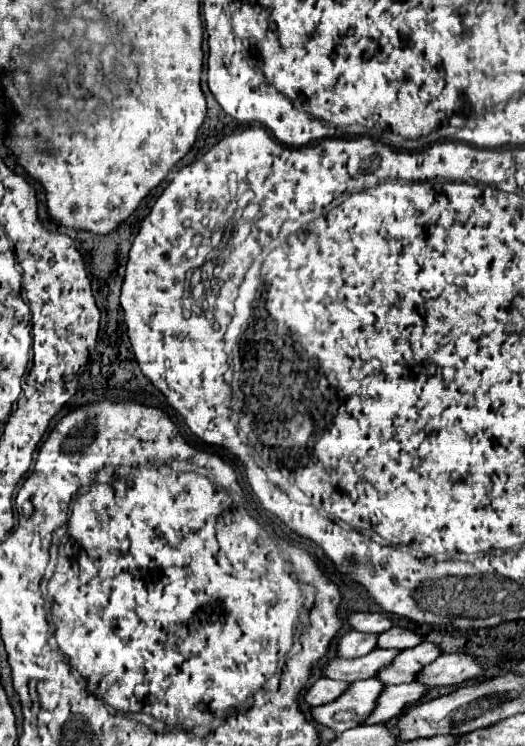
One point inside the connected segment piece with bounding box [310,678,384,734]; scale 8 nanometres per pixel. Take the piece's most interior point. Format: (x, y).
(356, 703)

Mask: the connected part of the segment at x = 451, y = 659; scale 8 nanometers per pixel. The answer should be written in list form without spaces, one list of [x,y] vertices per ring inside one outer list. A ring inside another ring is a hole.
[[[442,654],[432,664],[424,666],[416,674],[416,680],[428,688],[438,688],[438,686],[462,684],[464,680],[470,680],[470,678],[478,676],[480,672],[482,672],[482,666],[472,656]]]

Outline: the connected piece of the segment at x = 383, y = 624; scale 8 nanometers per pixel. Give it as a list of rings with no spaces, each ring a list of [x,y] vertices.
[[[352,612],[348,616],[348,624],[352,630],[370,634],[380,634],[392,626],[392,622],[384,614],[364,614],[364,612]]]

